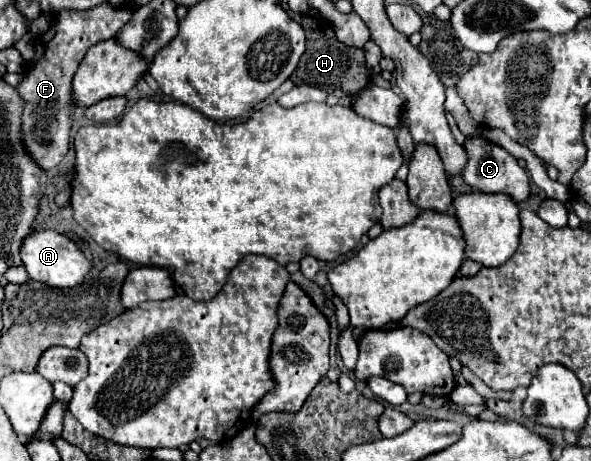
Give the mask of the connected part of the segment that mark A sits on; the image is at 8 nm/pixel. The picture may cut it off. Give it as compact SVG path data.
M40 230L40 232L26 236L22 242L20 254L22 254L22 262L28 270L28 276L32 280L44 282L54 288L74 288L74 286L82 284L86 274L92 268L90 260L80 252L80 248L72 240L68 240L66 236L62 236L54 230Z

